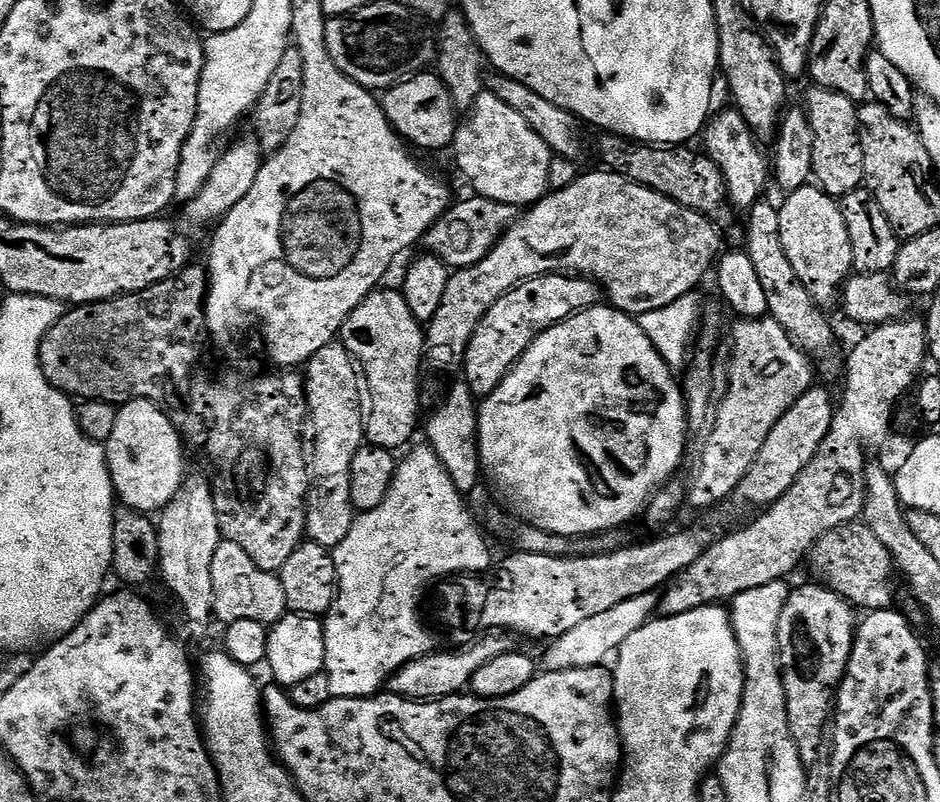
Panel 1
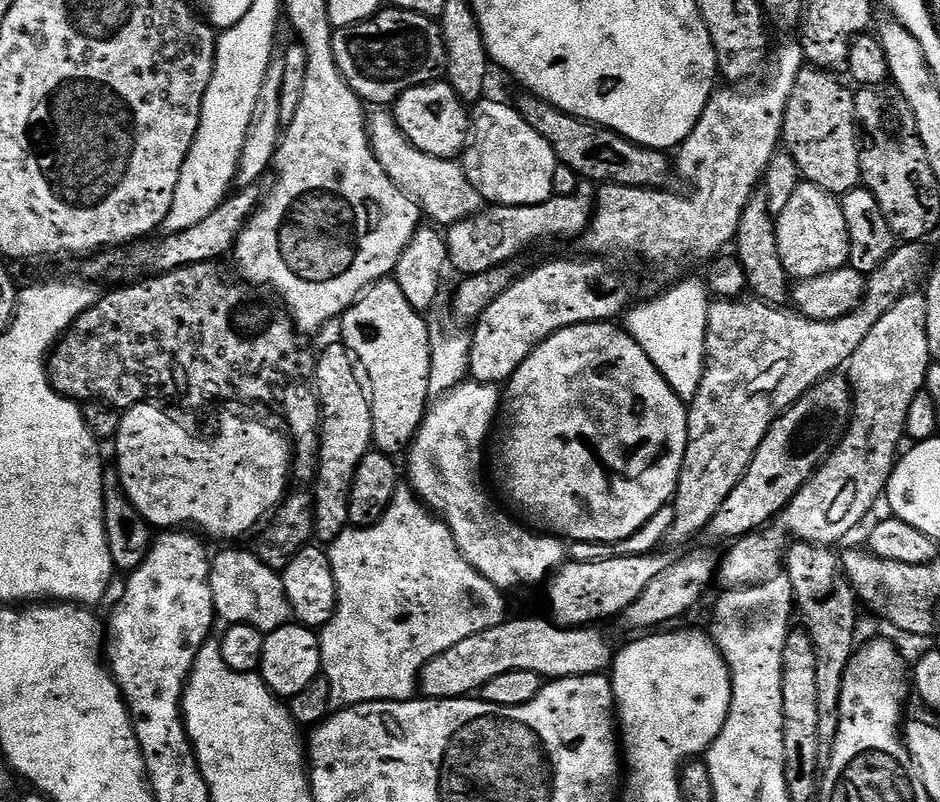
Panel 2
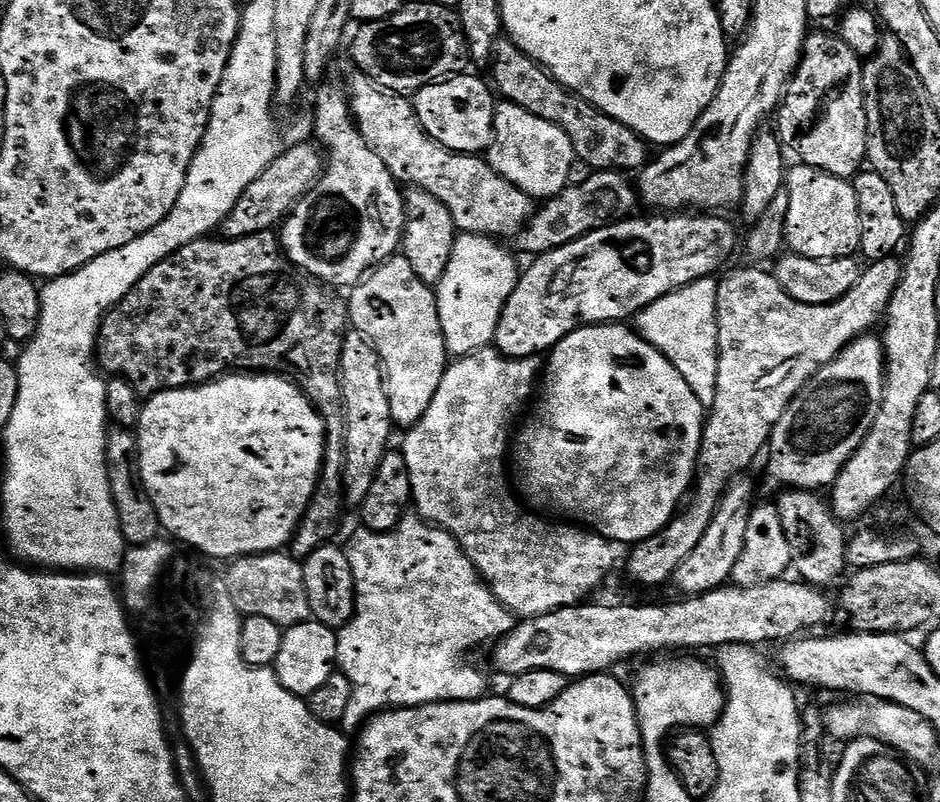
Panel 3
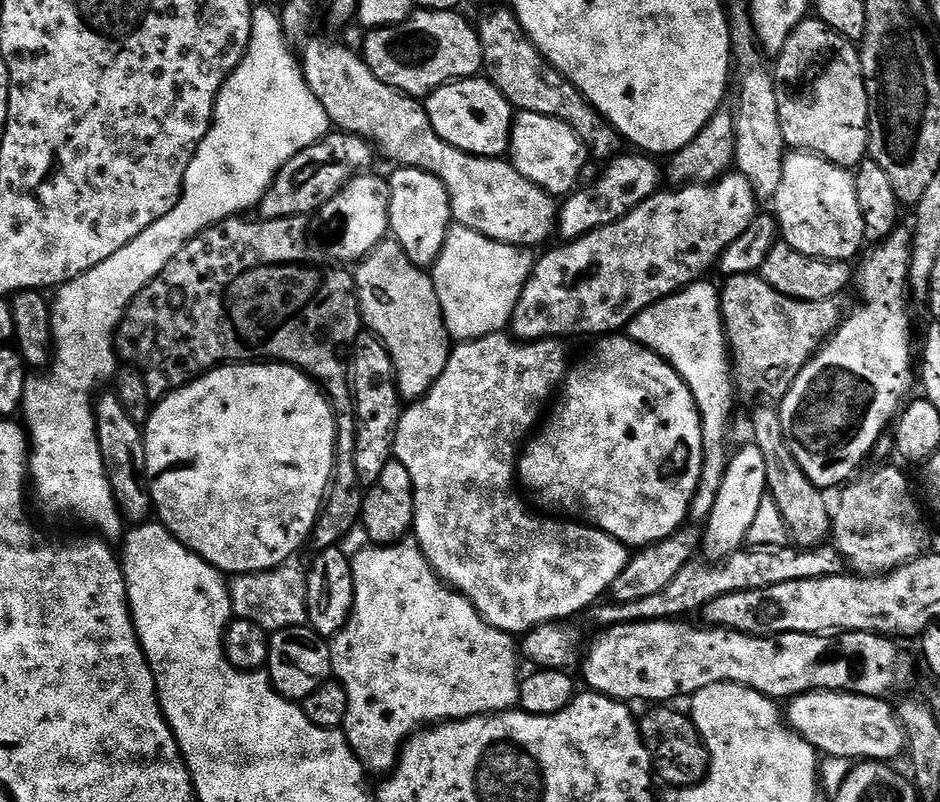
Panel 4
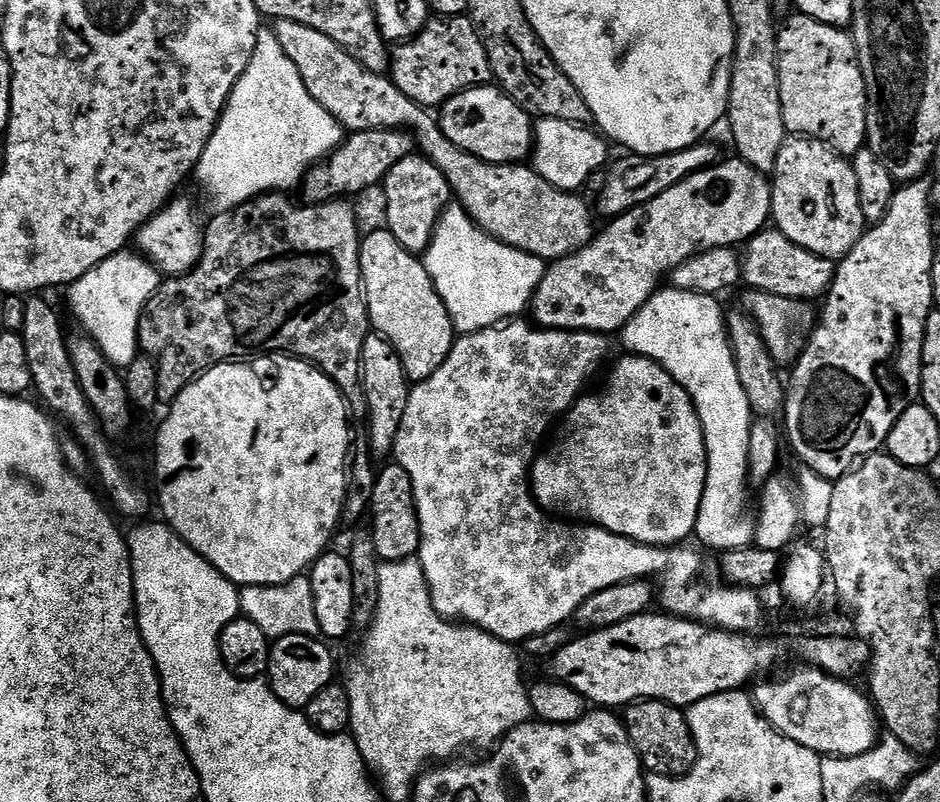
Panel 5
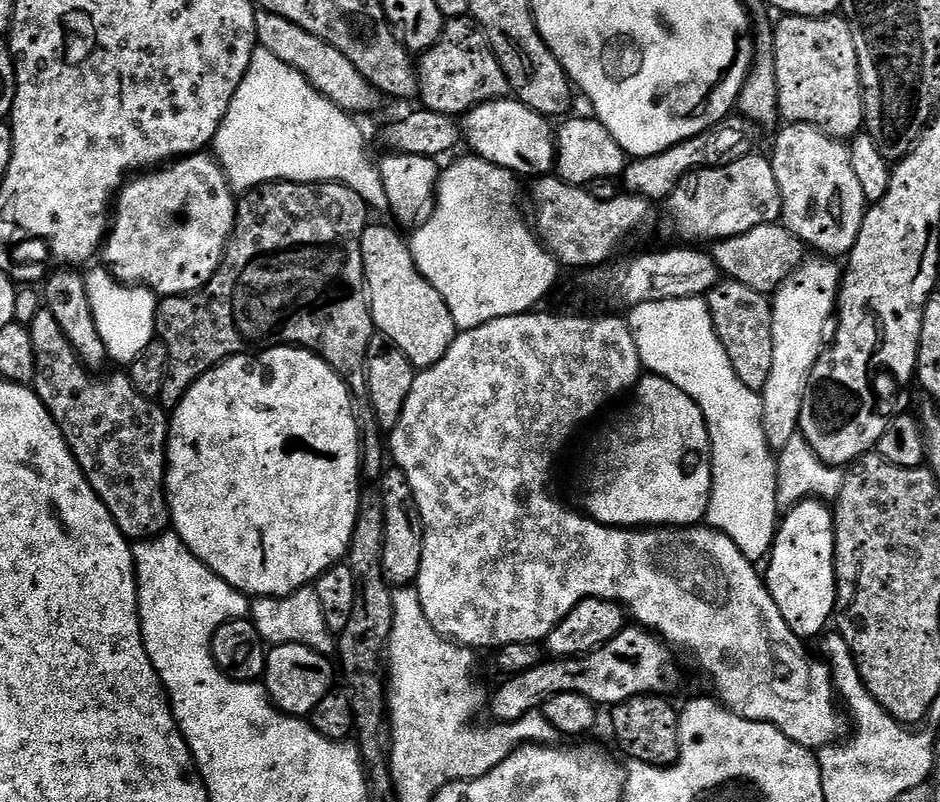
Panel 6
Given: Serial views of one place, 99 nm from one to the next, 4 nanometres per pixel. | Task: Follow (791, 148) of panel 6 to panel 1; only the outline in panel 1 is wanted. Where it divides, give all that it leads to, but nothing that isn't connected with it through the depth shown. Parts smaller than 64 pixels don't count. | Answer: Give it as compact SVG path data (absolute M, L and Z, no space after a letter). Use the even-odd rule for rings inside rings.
M805 186L796 192L787 193L783 198L784 204L779 205L782 222L782 250L786 250L786 258L790 258L802 286L810 290L810 298L814 298L814 302L820 308L832 310L835 304L837 307L841 303L844 281L854 272L846 218L842 214L839 203L819 186Z

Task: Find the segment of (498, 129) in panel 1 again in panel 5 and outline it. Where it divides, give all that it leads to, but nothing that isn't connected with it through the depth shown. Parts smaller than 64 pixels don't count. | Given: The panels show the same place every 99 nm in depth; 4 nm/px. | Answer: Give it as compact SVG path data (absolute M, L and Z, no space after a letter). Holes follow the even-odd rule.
M558 118L537 119L532 137L530 166L539 176L546 178L550 186L576 194L584 188L586 178L594 170L604 168L609 163L608 148L609 141L591 127L562 122Z

